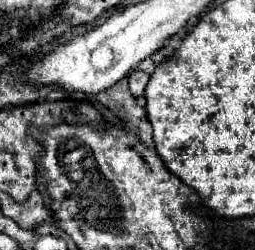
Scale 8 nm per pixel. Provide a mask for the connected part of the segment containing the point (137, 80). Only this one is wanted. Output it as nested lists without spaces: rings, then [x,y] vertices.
[[[136,69],[136,71],[132,71],[132,73],[130,73],[128,81],[130,81],[130,93],[132,93],[134,97],[140,97],[140,95],[144,93],[146,85],[148,85],[148,75],[146,75],[144,71]]]

